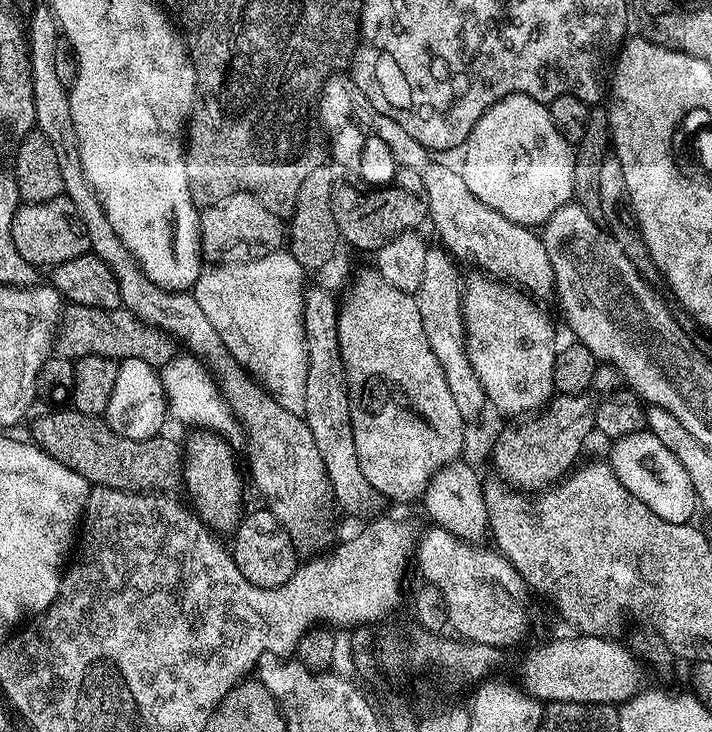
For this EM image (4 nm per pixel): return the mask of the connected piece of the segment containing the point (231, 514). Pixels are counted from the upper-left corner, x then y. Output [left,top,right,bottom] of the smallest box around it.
[182,430,246,533]

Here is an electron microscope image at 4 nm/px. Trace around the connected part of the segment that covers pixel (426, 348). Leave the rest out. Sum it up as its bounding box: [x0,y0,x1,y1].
[336,266,466,501]

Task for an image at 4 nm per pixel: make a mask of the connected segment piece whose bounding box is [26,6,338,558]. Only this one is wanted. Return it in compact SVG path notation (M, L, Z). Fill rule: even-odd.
M36 8L32 12L32 21L26 24L28 41L28 61L32 64L32 93L34 94L35 131L41 132L58 157L58 171L62 174L63 195L74 202L82 226L86 226L88 246L91 255L102 258L118 282L118 294L121 305L130 314L146 322L159 332L171 336L177 345L185 344L187 351L201 360L207 371L212 373L220 396L231 415L236 416L244 436L248 439L248 468L250 480L256 483L263 503L282 522L286 534L290 534L292 544L301 557L324 554L337 543L336 512L338 505L332 493L330 478L318 454L314 434L303 416L286 410L263 388L257 380L226 350L218 330L214 330L210 318L202 311L202 306L192 297L191 291L171 292L159 288L150 282L148 275L141 270L135 258L126 250L118 230L110 226L106 210L100 205L96 191L88 184L82 170L82 154L78 150L78 130L74 130L74 118L70 114L70 88L62 85L58 72L54 70L55 42L59 36L58 25L51 9ZM252 471L252 476L251 472ZM312 552L312 553L311 553Z

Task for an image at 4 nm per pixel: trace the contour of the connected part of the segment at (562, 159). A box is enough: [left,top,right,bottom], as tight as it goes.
[458,94,574,226]

